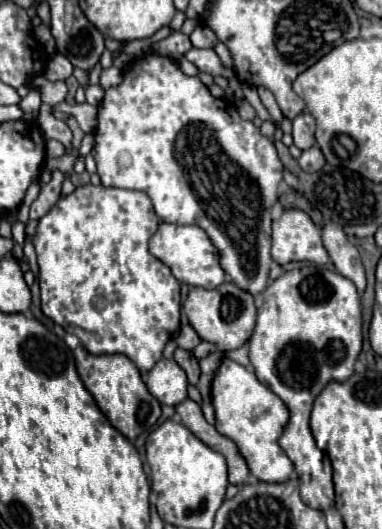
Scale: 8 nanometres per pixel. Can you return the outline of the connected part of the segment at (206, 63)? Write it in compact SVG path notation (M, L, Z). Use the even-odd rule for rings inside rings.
M191 48L191 50L185 54L185 58L187 58L189 62L193 62L193 64L199 68L199 72L207 72L207 74L211 74L211 76L225 76L227 80L235 78L233 68L225 68L213 48L209 48L209 50Z

